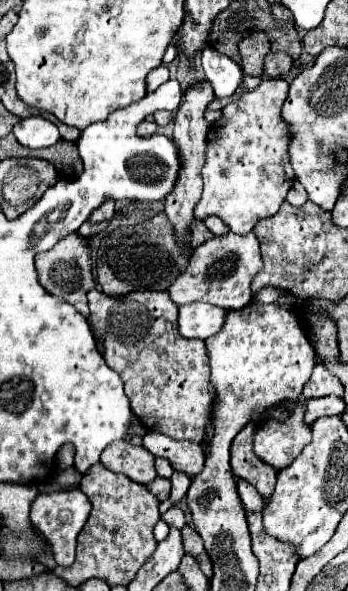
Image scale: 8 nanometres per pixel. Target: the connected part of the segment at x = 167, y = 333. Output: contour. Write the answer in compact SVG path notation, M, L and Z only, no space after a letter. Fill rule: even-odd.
M93 289L87 293L91 323L105 345L105 361L117 371L125 385L131 411L143 419L145 427L169 435L171 439L187 439L193 443L203 441L205 425L211 413L213 389L209 383L209 355L205 341L183 339L177 331L177 305L169 299L167 291L133 291L125 297L107 297Z

